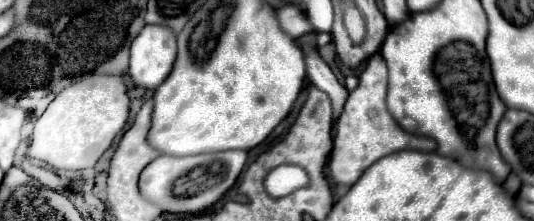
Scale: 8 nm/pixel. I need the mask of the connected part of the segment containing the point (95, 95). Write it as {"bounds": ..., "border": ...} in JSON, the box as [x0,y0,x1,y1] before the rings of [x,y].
{"bounds":[29,74,129,170],"border":[[[85,74],[79,82],[67,86],[57,98],[49,104],[49,108],[43,112],[43,116],[35,122],[35,130],[31,136],[29,156],[55,168],[55,170],[85,170],[93,168],[95,162],[101,158],[101,154],[113,144],[115,136],[123,130],[129,118],[129,98],[127,98],[127,86],[121,76],[97,76],[97,74]]]}

